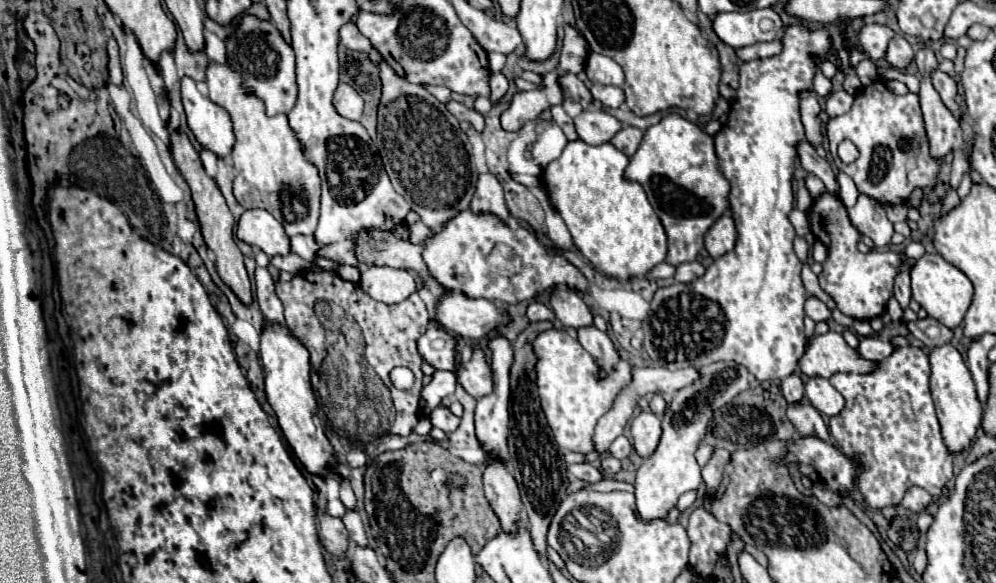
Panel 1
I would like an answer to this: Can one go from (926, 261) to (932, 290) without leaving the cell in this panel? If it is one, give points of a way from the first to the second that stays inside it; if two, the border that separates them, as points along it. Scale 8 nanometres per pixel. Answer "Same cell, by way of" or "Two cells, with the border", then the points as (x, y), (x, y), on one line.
Same cell, by way of (924, 283)

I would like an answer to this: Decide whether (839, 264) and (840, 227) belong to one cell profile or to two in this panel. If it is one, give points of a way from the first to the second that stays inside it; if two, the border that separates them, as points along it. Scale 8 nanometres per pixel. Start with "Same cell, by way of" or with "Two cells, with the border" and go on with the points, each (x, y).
Same cell, by way of (834, 240)

